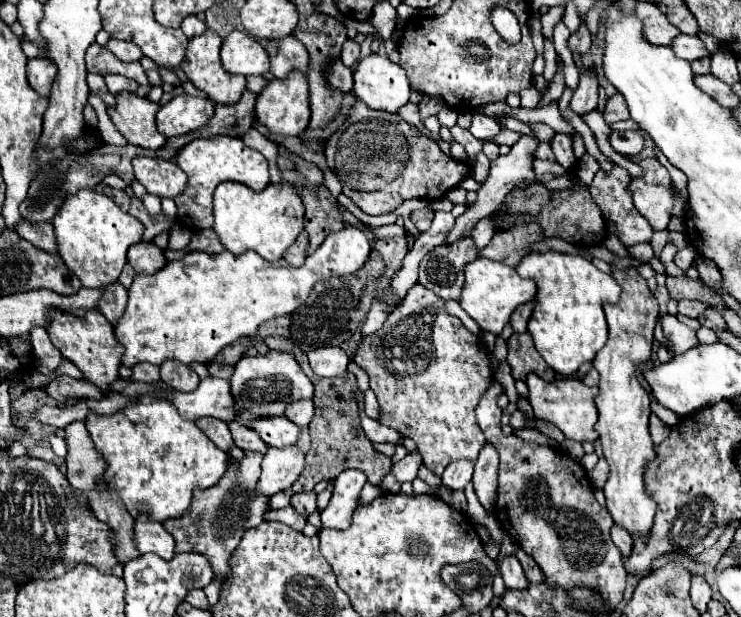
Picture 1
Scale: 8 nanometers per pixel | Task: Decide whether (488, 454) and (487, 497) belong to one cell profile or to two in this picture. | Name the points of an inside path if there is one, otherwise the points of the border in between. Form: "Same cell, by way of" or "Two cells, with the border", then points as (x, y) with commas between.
Same cell, by way of (490, 474)

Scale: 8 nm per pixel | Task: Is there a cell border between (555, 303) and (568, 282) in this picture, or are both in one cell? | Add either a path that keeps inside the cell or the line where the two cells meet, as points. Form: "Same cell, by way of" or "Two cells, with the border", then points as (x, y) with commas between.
Same cell, by way of (562, 293)

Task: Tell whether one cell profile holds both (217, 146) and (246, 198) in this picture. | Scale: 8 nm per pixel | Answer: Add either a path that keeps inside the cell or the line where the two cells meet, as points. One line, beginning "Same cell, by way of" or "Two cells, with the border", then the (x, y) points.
Two cells, with the border (212, 228), (214, 222), (213, 196), (216, 187), (220, 183), (228, 181), (238, 182), (257, 192), (263, 191), (271, 183)

